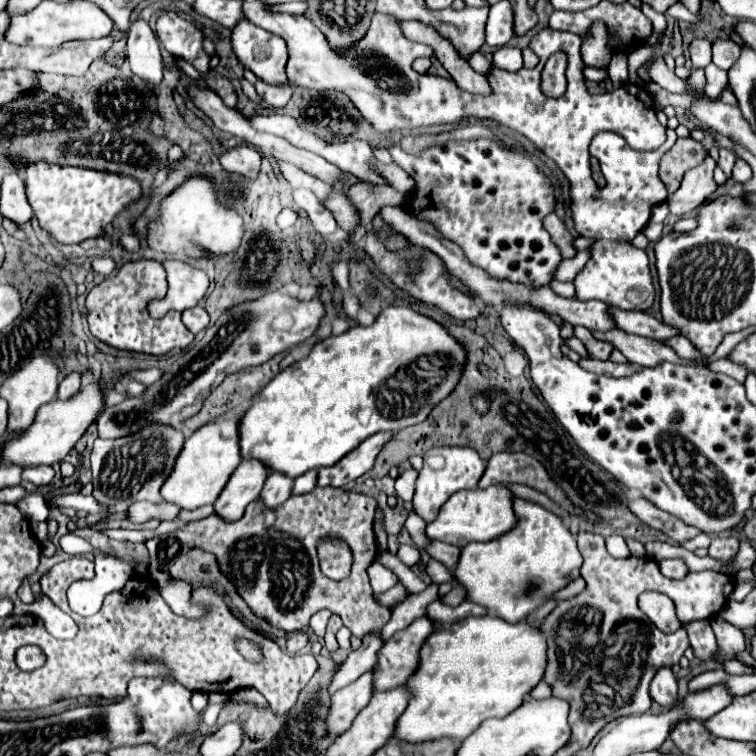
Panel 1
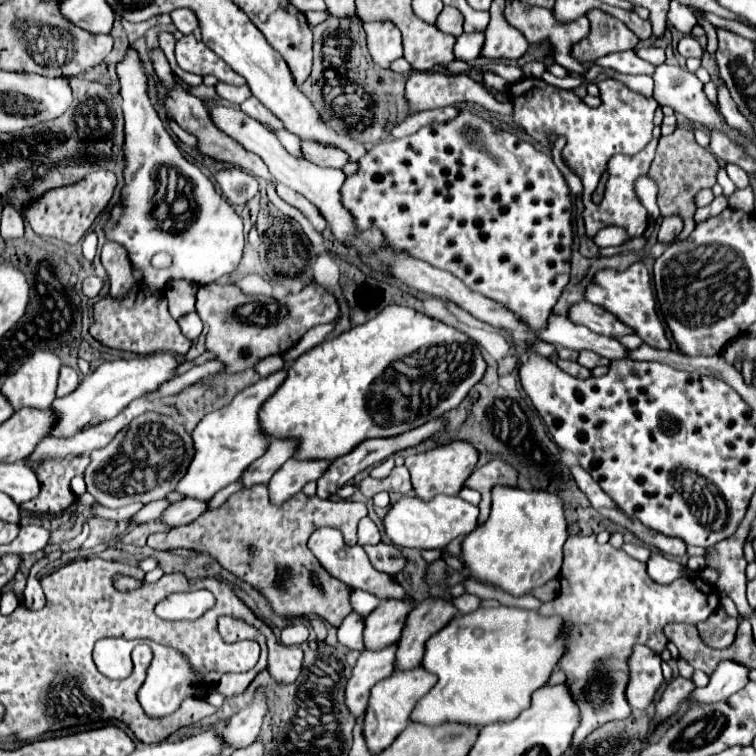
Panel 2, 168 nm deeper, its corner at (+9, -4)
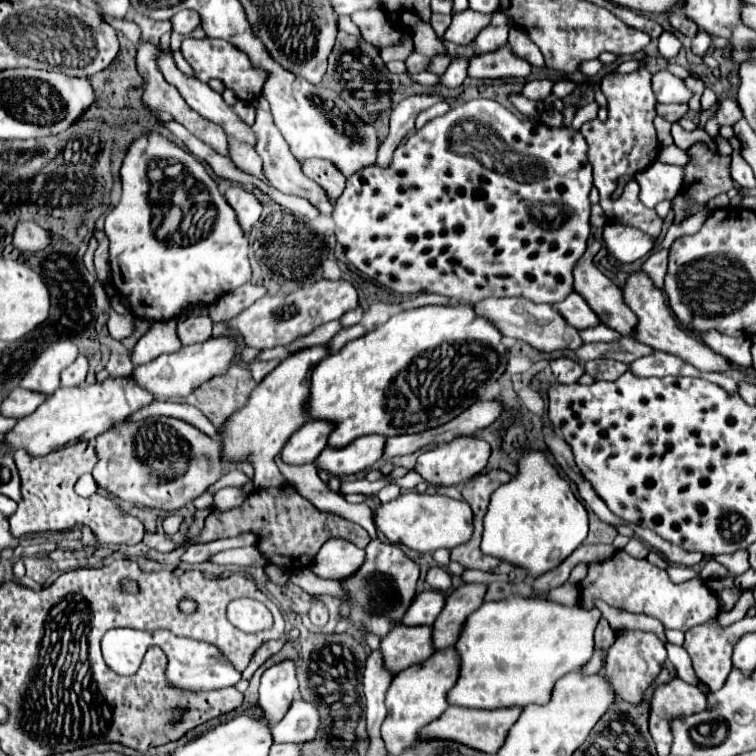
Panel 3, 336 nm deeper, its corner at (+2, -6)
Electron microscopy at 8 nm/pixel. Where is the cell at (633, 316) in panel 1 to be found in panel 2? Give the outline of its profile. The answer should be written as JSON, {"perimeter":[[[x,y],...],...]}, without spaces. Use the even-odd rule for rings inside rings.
{"perimeter":[[[577,302],[567,310],[567,318],[573,324],[587,326],[589,330],[603,334],[603,336],[623,336],[623,334],[633,334],[631,328],[621,324],[615,316],[611,316],[607,310],[601,306],[595,306],[591,302]],[[611,332],[621,332],[621,334],[611,334]]]}

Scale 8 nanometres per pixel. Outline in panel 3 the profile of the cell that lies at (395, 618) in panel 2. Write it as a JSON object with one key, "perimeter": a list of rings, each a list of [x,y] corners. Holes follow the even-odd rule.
{"perimeter":[[[436,590],[418,592],[408,606],[406,614],[394,626],[430,626],[434,618],[440,614],[444,604],[444,594]]]}

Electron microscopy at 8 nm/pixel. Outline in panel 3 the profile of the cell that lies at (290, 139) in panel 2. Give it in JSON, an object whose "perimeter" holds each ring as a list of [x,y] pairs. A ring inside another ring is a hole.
{"perimeter":[[[310,158],[310,160],[300,160],[300,166],[302,166],[302,172],[308,178],[312,178],[316,184],[320,184],[332,200],[336,200],[342,194],[346,178],[334,164],[330,164],[328,160]]]}

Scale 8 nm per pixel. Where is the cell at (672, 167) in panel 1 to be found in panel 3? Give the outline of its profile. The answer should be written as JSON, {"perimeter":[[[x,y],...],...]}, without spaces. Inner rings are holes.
{"perimeter":[[[696,142],[686,152],[690,156],[690,162],[684,166],[684,184],[682,184],[680,194],[672,198],[674,224],[682,224],[686,220],[686,212],[688,212],[690,204],[706,206],[710,198],[734,188],[734,180],[730,176],[730,160],[732,160],[730,156],[722,156],[722,154],[712,152],[706,142]]]}

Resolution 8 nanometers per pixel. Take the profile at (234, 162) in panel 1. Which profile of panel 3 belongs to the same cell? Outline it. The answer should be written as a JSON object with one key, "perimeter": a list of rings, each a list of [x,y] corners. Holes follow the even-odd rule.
{"perimeter":[[[232,184],[232,186],[226,190],[224,196],[226,196],[228,204],[234,208],[242,230],[248,234],[250,228],[252,228],[252,224],[254,224],[254,222],[260,218],[260,214],[262,214],[262,204],[260,204],[260,200],[258,200],[252,192],[244,190],[244,188],[238,186],[238,184]]]}

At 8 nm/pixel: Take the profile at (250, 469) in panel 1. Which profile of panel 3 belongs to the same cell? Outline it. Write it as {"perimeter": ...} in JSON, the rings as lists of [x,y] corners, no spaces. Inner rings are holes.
{"perimeter":[[[306,422],[300,426],[286,446],[280,452],[280,458],[284,464],[310,464],[314,458],[326,448],[326,438],[330,436],[330,424],[328,422]]]}

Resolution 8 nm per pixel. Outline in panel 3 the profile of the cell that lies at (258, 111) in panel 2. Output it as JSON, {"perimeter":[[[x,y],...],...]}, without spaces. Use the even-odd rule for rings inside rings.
{"perimeter":[[[260,110],[260,112],[256,114],[254,132],[258,134],[256,152],[258,152],[258,154],[262,156],[262,160],[264,160],[264,174],[266,174],[266,178],[272,182],[272,186],[274,186],[276,190],[280,190],[282,194],[292,194],[292,196],[306,198],[308,202],[312,202],[312,206],[318,208],[320,214],[330,216],[330,214],[332,214],[332,202],[330,202],[330,198],[326,196],[324,188],[320,188],[316,182],[312,182],[310,178],[306,178],[306,176],[302,174],[298,160],[290,154],[290,146],[288,146],[288,142],[282,138],[282,132],[274,126],[274,120],[272,120],[272,114],[270,114],[270,112]]]}

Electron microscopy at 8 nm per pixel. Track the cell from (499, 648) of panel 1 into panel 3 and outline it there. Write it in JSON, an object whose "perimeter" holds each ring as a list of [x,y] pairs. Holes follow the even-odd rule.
{"perimeter":[[[508,596],[498,602],[484,602],[466,618],[454,644],[460,656],[460,676],[446,694],[448,704],[476,710],[546,704],[554,682],[592,658],[594,628],[600,616],[598,608],[582,610],[544,598]]]}

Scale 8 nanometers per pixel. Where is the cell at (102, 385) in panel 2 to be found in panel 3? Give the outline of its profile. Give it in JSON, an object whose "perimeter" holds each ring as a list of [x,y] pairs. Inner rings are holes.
{"perimeter":[[[232,336],[210,338],[210,340],[202,342],[202,344],[184,346],[180,352],[162,354],[162,356],[154,358],[154,360],[150,360],[146,364],[134,366],[130,378],[138,386],[148,390],[154,396],[154,400],[184,398],[186,394],[190,394],[190,390],[194,390],[196,386],[206,382],[206,378],[212,378],[216,374],[224,374],[232,360],[234,360],[234,338]]]}

